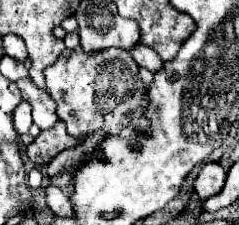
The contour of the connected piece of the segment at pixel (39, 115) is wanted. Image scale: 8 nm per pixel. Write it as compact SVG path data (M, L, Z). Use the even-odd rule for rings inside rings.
M26 77L16 83L18 89L22 89L22 97L32 105L32 119L40 129L50 129L58 121L56 117L56 105L52 97L44 89L36 89L32 85L32 79ZM26 93L26 95L24 95Z

